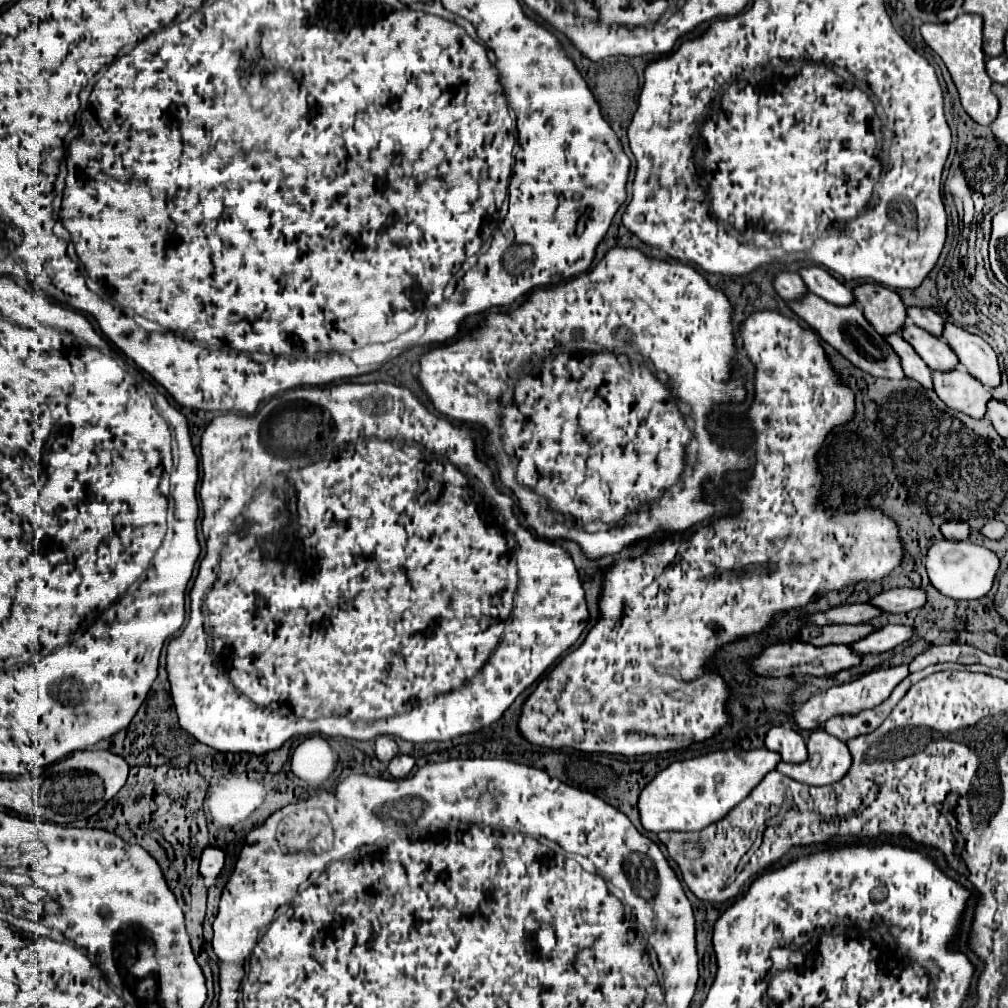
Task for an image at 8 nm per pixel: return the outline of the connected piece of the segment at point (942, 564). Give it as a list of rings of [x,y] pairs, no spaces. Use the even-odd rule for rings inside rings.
[[[939,540],[935,542],[925,558],[927,574],[931,584],[945,596],[955,600],[979,600],[987,596],[987,592],[993,588],[997,570],[999,570],[999,558],[975,544],[975,542],[953,542],[953,540]]]

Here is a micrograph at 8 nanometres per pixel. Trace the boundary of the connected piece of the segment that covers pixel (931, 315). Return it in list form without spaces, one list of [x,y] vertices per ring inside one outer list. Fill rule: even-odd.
[[[907,308],[907,316],[921,326],[923,330],[927,330],[933,336],[943,336],[943,326],[945,326],[945,318],[939,316],[933,310],[925,310],[925,308]]]

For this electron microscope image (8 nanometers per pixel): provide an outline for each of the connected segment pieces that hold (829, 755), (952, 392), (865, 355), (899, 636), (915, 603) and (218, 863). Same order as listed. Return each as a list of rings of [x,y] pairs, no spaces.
[[[825,730],[811,732],[807,740],[809,760],[805,764],[785,764],[777,766],[785,776],[803,782],[807,786],[825,786],[841,780],[851,768],[851,752],[845,742],[827,734]]]
[[[963,366],[953,372],[933,372],[933,386],[937,396],[953,410],[963,412],[973,418],[985,418],[991,392],[977,382]]]
[[[807,294],[799,302],[789,302],[791,310],[803,318],[827,344],[831,344],[837,352],[841,352],[853,366],[869,372],[875,378],[889,378],[889,380],[903,380],[903,368],[901,360],[897,360],[897,354],[893,348],[889,348],[889,342],[875,332],[875,328],[865,320],[861,306],[835,306],[815,294]]]
[[[887,624],[879,632],[873,632],[871,636],[867,636],[865,640],[859,640],[859,642],[851,644],[851,648],[855,652],[861,652],[861,654],[887,652],[887,650],[893,650],[893,648],[905,644],[907,640],[911,640],[913,634],[915,634],[915,628],[911,628],[911,626]]]
[[[893,588],[871,598],[871,604],[879,606],[889,614],[911,612],[915,608],[923,608],[927,602],[927,594],[923,588]]]
[[[209,846],[203,850],[201,854],[201,874],[209,880],[217,878],[219,872],[223,870],[225,866],[225,852],[221,848],[215,848],[215,846]]]

